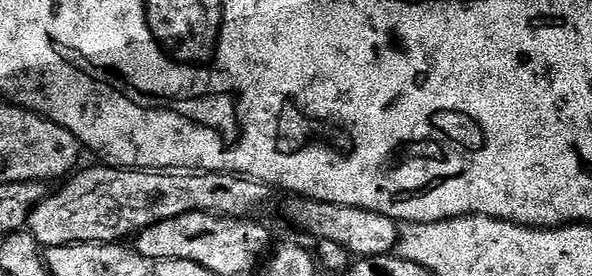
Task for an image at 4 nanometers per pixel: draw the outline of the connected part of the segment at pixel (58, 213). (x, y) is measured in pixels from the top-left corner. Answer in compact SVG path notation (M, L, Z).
M103 163L97 166L97 169L81 168L75 175L69 176L57 193L49 192L28 216L26 228L45 250L67 245L120 243L125 239L135 238L137 233L141 233L153 223L162 223L162 219L174 219L187 213L216 213L220 217L251 218L255 214L252 212L267 199L268 193L270 194L269 186L235 173L117 169Z

